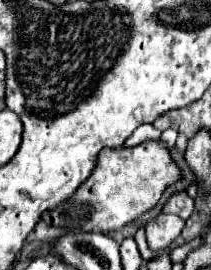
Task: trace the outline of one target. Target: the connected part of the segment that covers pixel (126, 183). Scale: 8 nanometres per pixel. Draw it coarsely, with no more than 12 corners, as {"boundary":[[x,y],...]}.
{"boundary":[[161,140],[103,148],[75,194],[41,216],[113,232],[179,180]]}

